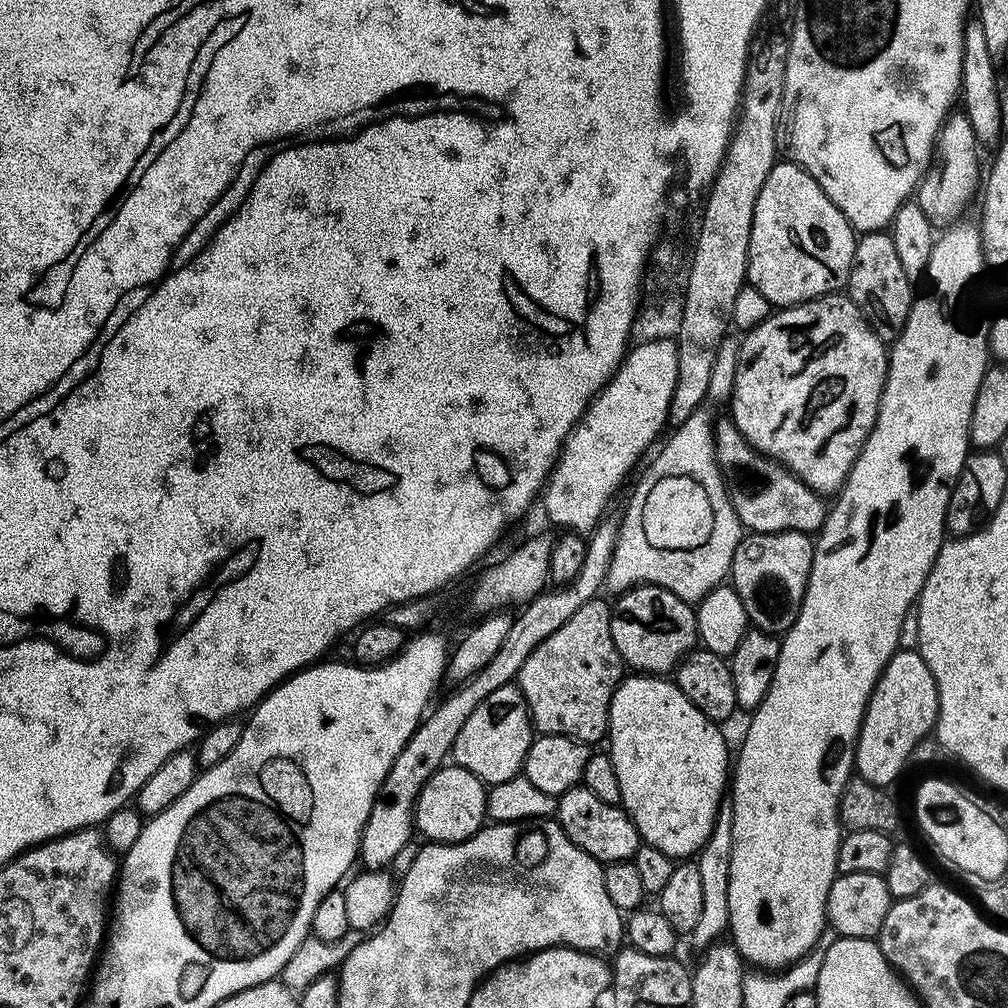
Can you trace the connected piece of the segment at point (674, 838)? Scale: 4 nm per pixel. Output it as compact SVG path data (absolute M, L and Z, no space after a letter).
M628 674L616 685L608 711L606 740L612 743L610 755L614 774L618 774L620 804L634 822L641 841L662 850L662 854L695 857L712 833L716 809L730 784L730 752L728 756L728 744L720 728L717 721L706 718L678 685L664 676Z

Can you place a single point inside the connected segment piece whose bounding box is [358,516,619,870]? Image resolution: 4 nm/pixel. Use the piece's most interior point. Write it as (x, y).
(391, 823)

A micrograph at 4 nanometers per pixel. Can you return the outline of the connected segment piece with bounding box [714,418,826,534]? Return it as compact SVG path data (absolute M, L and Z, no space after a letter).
M731 418L717 423L714 428L716 441L716 463L720 465L720 472L724 475L724 487L728 490L728 497L738 514L741 525L749 533L758 532L806 532L809 534L819 533L824 524L826 504L823 504L821 493L815 492L806 482L802 482L792 472L788 471L783 464L768 459L756 449L751 448L744 441L742 434L736 429L736 423Z

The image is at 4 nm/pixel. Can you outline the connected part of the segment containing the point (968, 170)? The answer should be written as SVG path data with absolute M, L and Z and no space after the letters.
M956 110L949 115L948 119L944 121L944 125L940 128L940 132L936 135L936 147L934 149L934 155L932 163L928 165L928 171L924 174L924 179L920 182L920 187L916 189L914 193L914 202L922 210L922 214L926 214L926 218L930 218L930 222L933 226L951 226L961 219L960 216L964 212L964 207L972 200L972 195L976 192L976 183L982 180L982 172L980 176L980 156L976 153L976 144L978 145L978 137L976 131L972 128L972 123L968 121L967 115L963 111Z

